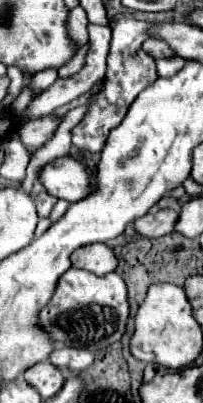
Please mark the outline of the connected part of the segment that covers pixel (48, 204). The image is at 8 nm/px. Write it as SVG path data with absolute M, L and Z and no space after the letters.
M39 193L39 195L35 195L35 207L37 207L37 215L39 217L47 217L49 213L51 213L51 209L53 209L53 205L57 203L57 199L53 197L53 195L49 195L49 193Z

